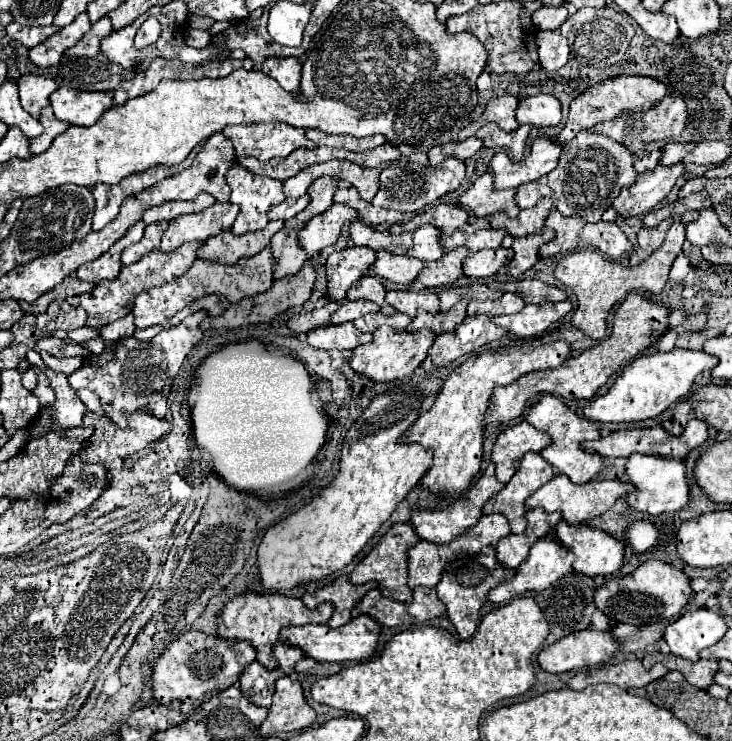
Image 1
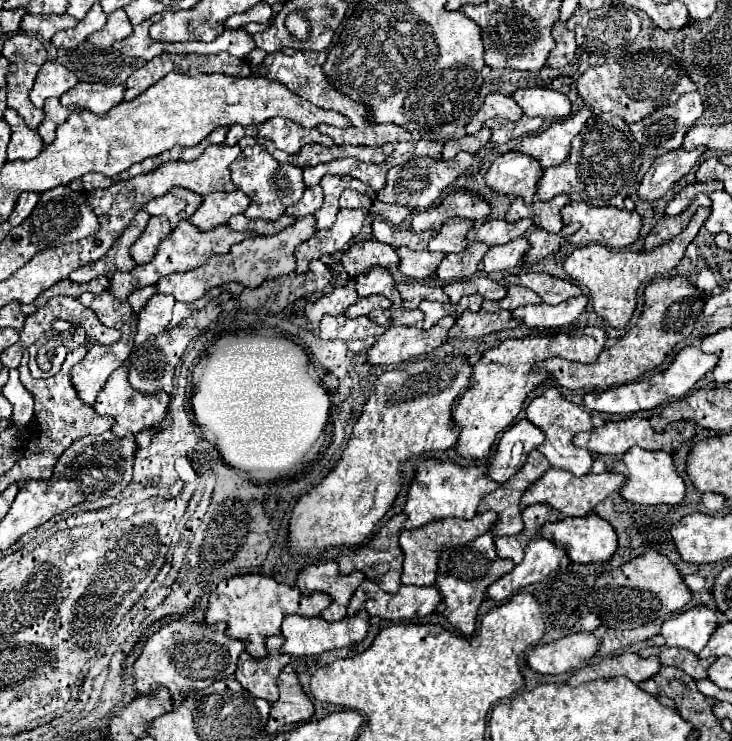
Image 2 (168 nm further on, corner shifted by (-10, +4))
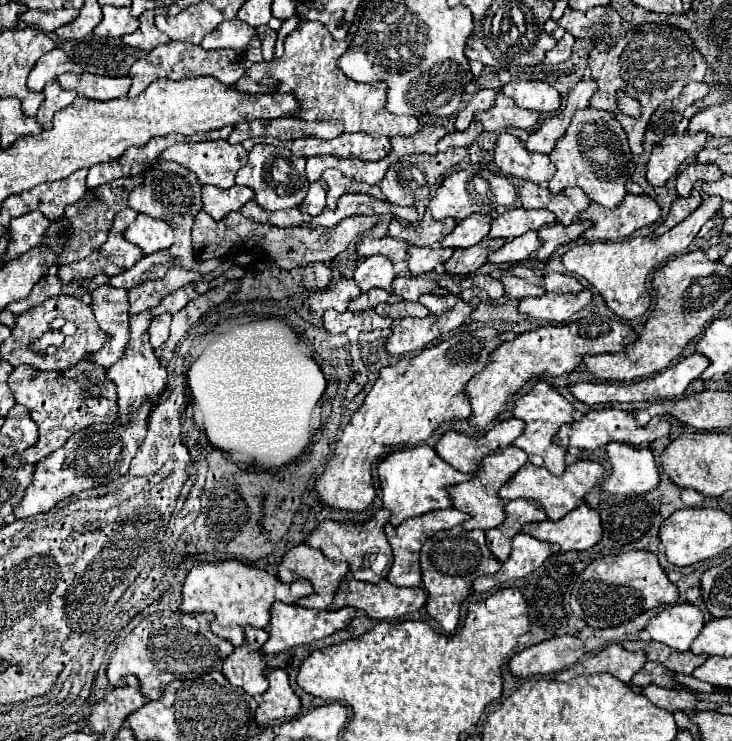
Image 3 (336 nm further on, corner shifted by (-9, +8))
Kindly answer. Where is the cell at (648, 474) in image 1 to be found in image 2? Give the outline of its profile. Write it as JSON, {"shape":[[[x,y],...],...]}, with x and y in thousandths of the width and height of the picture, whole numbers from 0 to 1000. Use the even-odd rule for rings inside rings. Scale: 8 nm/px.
{"shape":[[[863,603],[858,606],[858,611],[852,611],[850,617],[855,633],[858,633],[858,644],[852,649],[852,657],[847,660],[847,668],[863,679],[880,679],[880,682],[923,682],[932,676],[937,657],[932,644],[923,638],[921,633],[921,622],[915,611],[907,609],[883,609],[874,603]]]}

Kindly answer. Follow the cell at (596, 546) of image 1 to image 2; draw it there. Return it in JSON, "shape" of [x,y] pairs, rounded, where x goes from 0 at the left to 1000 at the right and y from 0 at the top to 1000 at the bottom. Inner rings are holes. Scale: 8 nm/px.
{"shape":[[[806,692],[798,698],[773,698],[760,706],[743,706],[738,714],[738,722],[754,730],[757,735],[765,735],[768,741],[773,741],[776,754],[784,760],[825,760],[839,749],[844,738],[839,714],[833,711],[831,703],[820,700],[814,692]]]}

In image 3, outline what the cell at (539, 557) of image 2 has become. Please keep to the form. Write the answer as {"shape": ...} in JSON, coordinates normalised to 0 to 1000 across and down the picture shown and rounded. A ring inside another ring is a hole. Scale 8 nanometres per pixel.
{"shape":[[[706,719],[706,725],[701,727],[698,752],[684,762],[684,768],[676,776],[649,781],[646,795],[652,800],[663,800],[684,792],[695,781],[714,781],[731,768],[736,768],[750,749],[753,735],[747,730],[736,730],[720,719]]]}

